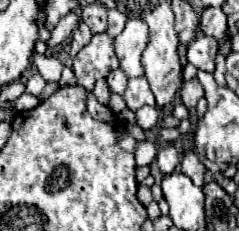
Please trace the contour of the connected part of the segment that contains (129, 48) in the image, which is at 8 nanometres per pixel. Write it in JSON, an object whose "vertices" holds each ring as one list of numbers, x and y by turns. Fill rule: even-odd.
{"vertices":[[136,17,126,21,124,31,114,39,114,51,120,59,120,69,130,77,142,77,144,67,142,67,142,51,148,45,148,25]]}

